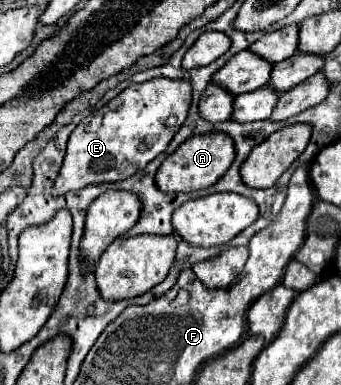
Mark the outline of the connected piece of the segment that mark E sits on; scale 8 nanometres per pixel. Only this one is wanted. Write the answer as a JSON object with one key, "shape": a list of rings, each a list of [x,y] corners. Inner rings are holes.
{"shape":[[[155,78],[155,80],[143,82],[143,84],[131,84],[129,88],[125,88],[119,96],[109,100],[103,108],[99,108],[97,112],[83,118],[81,124],[71,132],[63,166],[55,178],[53,198],[65,196],[69,192],[77,192],[91,184],[121,182],[121,180],[131,178],[135,172],[143,170],[153,158],[157,158],[161,152],[165,152],[173,134],[177,132],[177,128],[167,128],[165,120],[169,120],[173,116],[175,120],[179,120],[179,126],[183,126],[183,122],[187,118],[189,104],[191,104],[191,86],[187,84],[187,80]]]}

